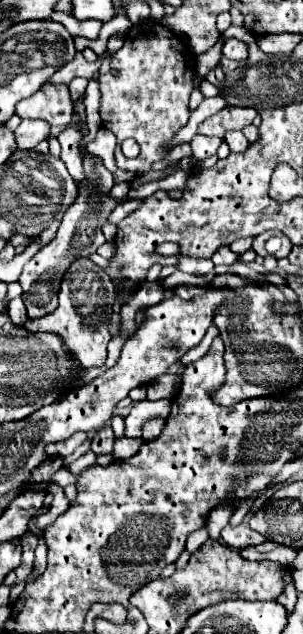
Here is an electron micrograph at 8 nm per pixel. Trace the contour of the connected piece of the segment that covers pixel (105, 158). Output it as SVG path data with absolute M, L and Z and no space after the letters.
M101 127L93 140L84 137L79 143L79 149L88 149L90 153L99 156L104 166L111 173L114 173L118 169L114 158L116 143L117 140L115 135L111 131L108 131L108 129Z

